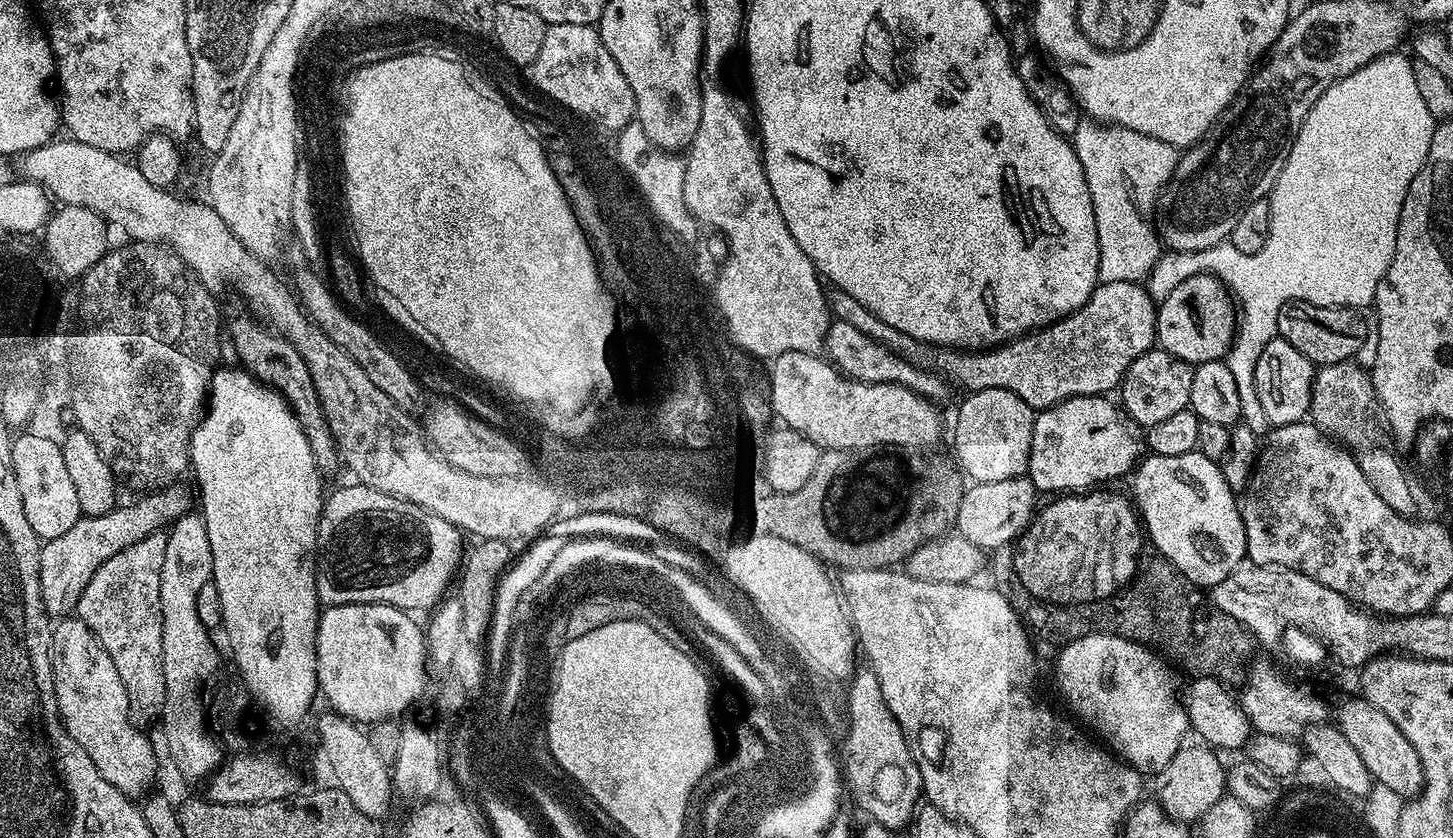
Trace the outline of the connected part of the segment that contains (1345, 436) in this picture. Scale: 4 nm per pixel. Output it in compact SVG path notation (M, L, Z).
M1344 361L1321 365L1313 375L1312 405L1309 408L1311 423L1326 436L1347 448L1357 463L1360 463L1357 440L1365 439L1380 448L1380 451L1394 451L1391 439L1381 420L1380 404L1376 401L1372 377L1369 371L1358 366L1357 361Z

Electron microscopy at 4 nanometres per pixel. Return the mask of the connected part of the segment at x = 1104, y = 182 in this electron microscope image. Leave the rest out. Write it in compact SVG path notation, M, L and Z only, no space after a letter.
M1089 120L1080 122L1072 141L1078 162L1082 162L1082 170L1086 174L1086 186L1090 186L1090 202L1094 206L1094 222L1098 226L1099 283L1143 281L1162 255L1162 244L1154 227L1156 202L1174 174L1181 153L1170 142L1150 138L1129 128L1101 125Z

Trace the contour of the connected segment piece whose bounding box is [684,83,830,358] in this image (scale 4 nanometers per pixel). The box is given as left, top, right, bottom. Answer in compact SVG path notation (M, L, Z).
M705 83L701 90L698 132L686 149L684 198L690 216L709 224L728 246L727 259L716 277L714 302L716 298L716 304L724 315L723 327L736 347L757 358L775 358L787 352L823 353L830 309L822 277L810 258L806 258L802 246L794 242L794 234L786 230L786 222L778 210L778 202L774 202L770 182L764 173L761 149L753 133L752 136L748 133L727 90L716 84Z

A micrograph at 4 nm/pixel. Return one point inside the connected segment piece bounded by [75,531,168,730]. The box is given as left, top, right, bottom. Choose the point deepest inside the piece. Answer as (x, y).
(121, 606)

